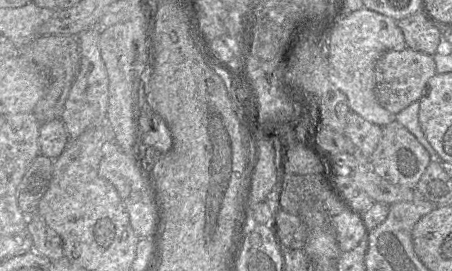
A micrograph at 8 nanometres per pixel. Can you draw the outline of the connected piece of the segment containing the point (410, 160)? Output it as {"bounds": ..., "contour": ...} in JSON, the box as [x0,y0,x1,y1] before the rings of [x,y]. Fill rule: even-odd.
{"bounds":[370,120,431,188],"contour":[[[393,120],[382,127],[381,139],[370,156],[370,162],[372,170],[390,183],[415,188],[431,158],[415,136],[399,122]]]}

